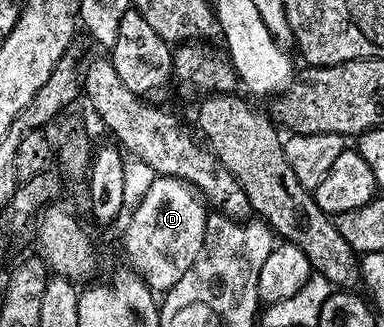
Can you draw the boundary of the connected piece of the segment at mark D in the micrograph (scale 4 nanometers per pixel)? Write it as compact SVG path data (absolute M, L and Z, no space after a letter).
M156 175L137 204L130 208L131 220L123 231L126 266L142 277L152 292L165 293L197 261L203 251L209 207L199 191L177 176Z

